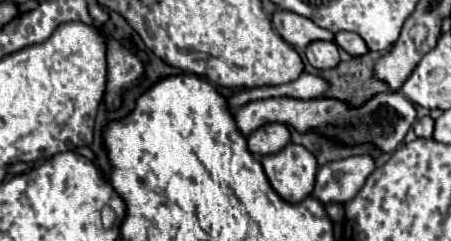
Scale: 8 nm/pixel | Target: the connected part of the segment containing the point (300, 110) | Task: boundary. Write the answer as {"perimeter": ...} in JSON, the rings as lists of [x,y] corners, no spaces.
{"perimeter":[[[380,92],[366,100],[362,106],[352,108],[348,102],[338,98],[312,98],[312,100],[294,100],[294,98],[268,98],[268,100],[256,100],[246,106],[242,106],[236,114],[238,130],[248,136],[256,128],[268,122],[280,122],[286,126],[292,126],[300,134],[316,132],[324,138],[334,140],[340,146],[362,146],[372,144],[380,152],[394,152],[408,130],[416,122],[416,106],[402,96],[402,92]]]}

